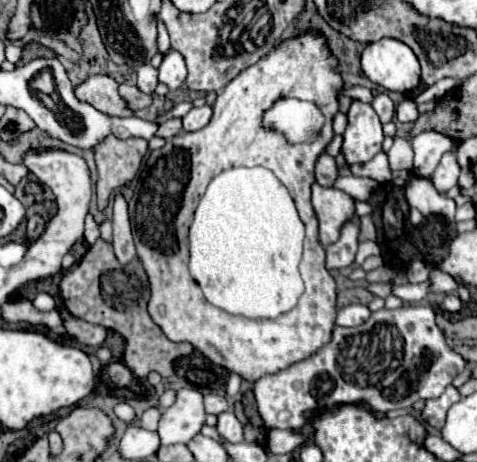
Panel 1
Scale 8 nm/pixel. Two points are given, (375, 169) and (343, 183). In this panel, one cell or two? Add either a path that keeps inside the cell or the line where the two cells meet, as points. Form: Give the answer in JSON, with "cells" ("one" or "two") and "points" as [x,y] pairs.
{"cells":"two","points":[[352,174],[359,177],[368,177],[369,179],[376,181],[379,185]]}

